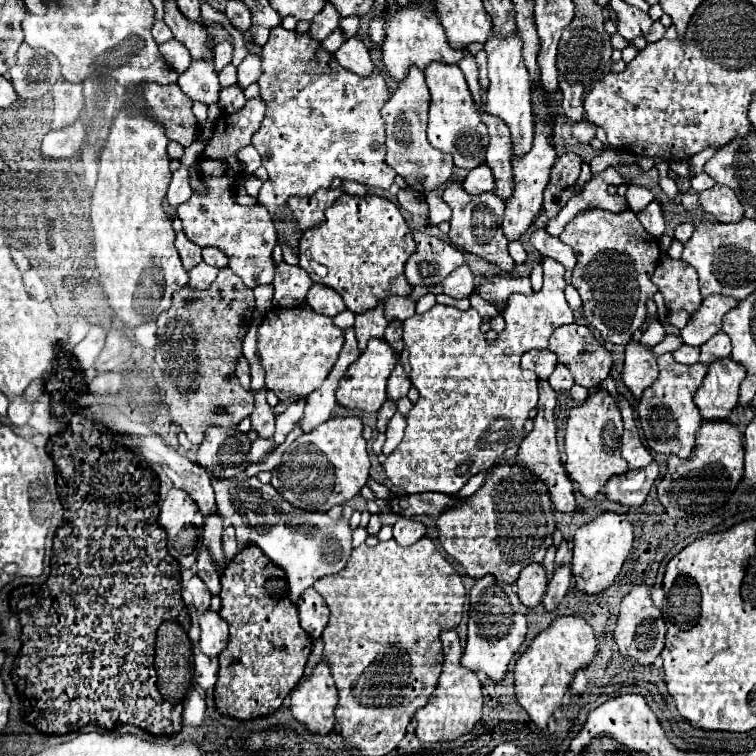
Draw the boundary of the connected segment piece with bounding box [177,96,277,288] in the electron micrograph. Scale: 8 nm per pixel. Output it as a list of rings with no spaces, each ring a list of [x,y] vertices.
[[[261,96],[249,98],[247,104],[233,112],[221,114],[215,122],[213,136],[207,140],[205,150],[197,162],[199,176],[207,186],[207,192],[195,192],[187,202],[177,208],[177,216],[183,222],[183,232],[189,240],[205,246],[217,246],[229,256],[229,268],[245,282],[245,286],[255,288],[257,284],[271,284],[273,282],[273,258],[271,250],[277,242],[275,224],[259,204],[241,206],[235,202],[235,188],[243,176],[243,164],[237,158],[237,152],[243,146],[251,144],[253,134],[261,126],[265,116],[265,100]]]

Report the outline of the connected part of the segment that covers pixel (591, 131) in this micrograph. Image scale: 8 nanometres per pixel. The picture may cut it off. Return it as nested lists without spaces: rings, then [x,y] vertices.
[[[575,122],[571,126],[571,136],[579,142],[591,142],[595,136],[595,124],[591,122]]]

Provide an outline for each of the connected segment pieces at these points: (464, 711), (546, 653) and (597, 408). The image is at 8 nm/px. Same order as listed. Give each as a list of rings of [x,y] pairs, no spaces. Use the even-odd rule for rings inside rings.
[[[457,630],[441,632],[443,642],[443,670],[439,682],[429,696],[429,702],[417,710],[417,738],[421,742],[441,742],[441,740],[455,740],[457,736],[469,732],[481,720],[481,706],[483,706],[483,686],[473,670],[461,666],[461,644]]]
[[[557,616],[549,628],[539,632],[529,648],[515,662],[515,694],[519,704],[527,710],[531,720],[539,728],[547,728],[547,720],[555,708],[563,704],[563,696],[569,690],[573,674],[589,664],[595,656],[595,634],[593,628],[577,616]]]
[[[597,386],[583,404],[573,406],[569,410],[567,434],[565,434],[565,454],[567,454],[565,470],[569,478],[579,484],[577,488],[585,498],[595,498],[595,494],[601,492],[601,488],[613,474],[629,470],[621,456],[621,434],[623,434],[623,420],[619,408],[605,388]]]

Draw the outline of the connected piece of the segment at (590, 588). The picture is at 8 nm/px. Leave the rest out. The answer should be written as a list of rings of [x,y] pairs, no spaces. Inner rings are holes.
[[[601,512],[591,522],[583,524],[573,538],[573,578],[575,586],[585,594],[597,594],[605,590],[613,580],[617,578],[623,562],[627,560],[631,548],[633,548],[633,532],[635,526],[627,518],[627,514],[619,512]]]

